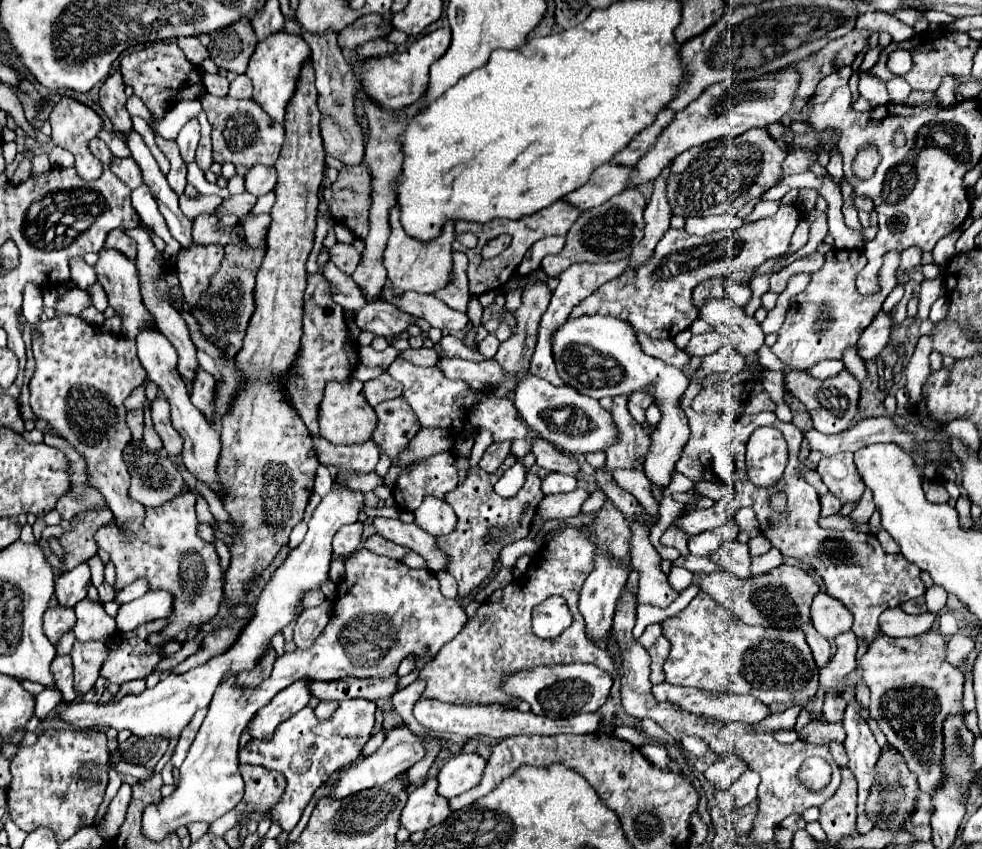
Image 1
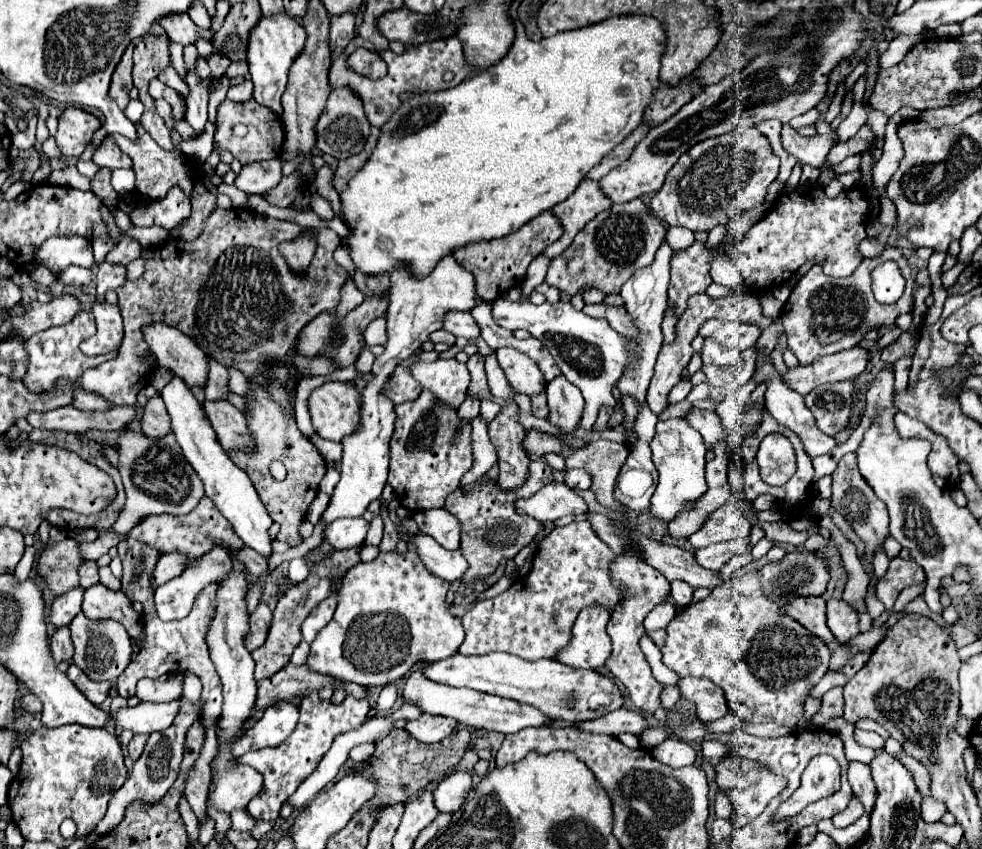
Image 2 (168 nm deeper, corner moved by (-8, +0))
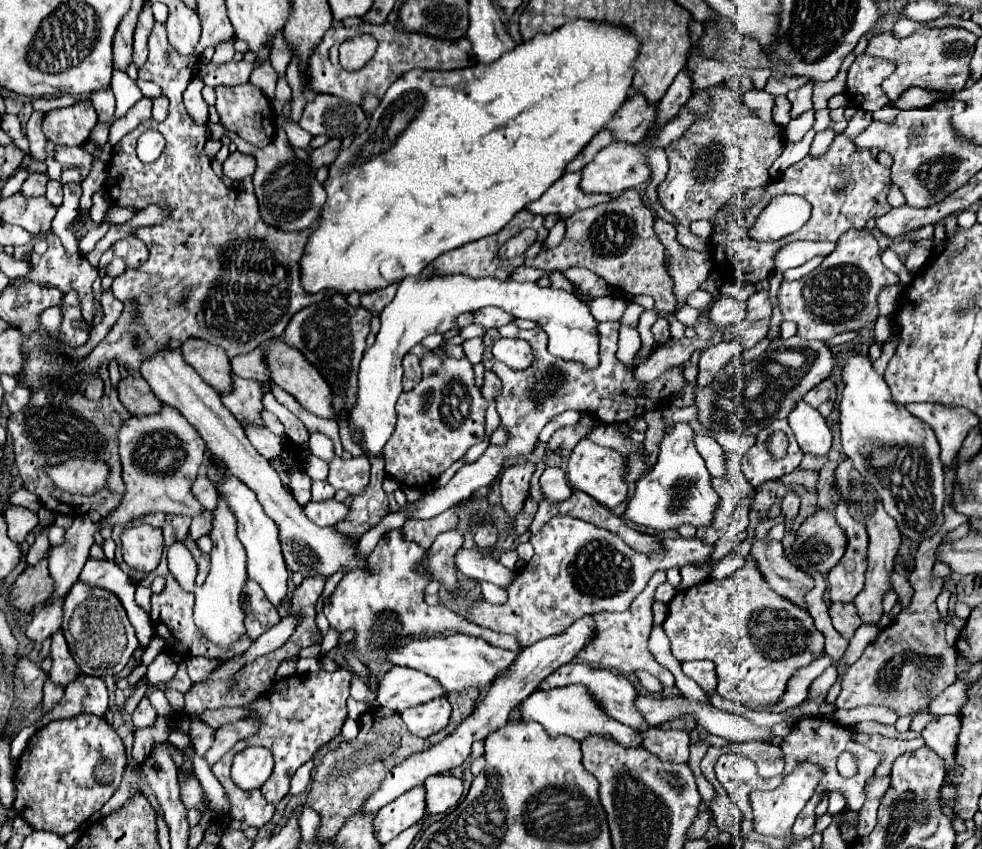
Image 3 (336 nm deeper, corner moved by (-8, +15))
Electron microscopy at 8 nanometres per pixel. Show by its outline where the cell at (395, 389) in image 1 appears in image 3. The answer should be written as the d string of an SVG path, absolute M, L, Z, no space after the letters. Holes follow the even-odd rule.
M408 354L408 356L404 358L404 392L412 390L420 380L422 380L420 360L418 360L418 356Z

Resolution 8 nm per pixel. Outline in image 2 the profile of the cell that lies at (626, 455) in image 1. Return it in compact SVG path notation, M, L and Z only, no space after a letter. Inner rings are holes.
M664 241L660 245L660 249L656 251L656 257L652 261L652 265L638 269L622 287L620 295L626 301L626 311L632 315L632 319L636 319L636 325L640 327L640 331L644 331L644 335L648 335L648 339L644 339L644 343L636 343L630 339L632 347L636 347L640 351L640 367L636 369L636 375L624 375L624 379L618 383L618 391L620 395L628 395L636 399L638 409L642 409L642 405L646 403L646 391L650 385L650 379L654 375L654 365L656 365L656 357L658 351L662 347L662 331L660 331L660 323L664 319L664 311L666 311L666 289L670 283L670 257L672 257L672 247L668 245L668 241Z

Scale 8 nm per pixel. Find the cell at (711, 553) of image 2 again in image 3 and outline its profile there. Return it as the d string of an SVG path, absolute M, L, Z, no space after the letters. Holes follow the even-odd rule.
M572 516L552 518L540 532L532 534L530 544L534 546L534 556L518 572L514 584L508 586L508 602L496 606L480 600L470 608L468 616L478 626L516 636L524 648L564 632L586 614L628 610L654 572L704 562L714 550L714 546L706 546L698 538L664 538L660 552L644 554L632 550L620 536Z

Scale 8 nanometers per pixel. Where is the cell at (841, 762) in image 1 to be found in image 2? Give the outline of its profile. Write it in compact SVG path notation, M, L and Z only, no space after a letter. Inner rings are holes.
M850 761L848 763L848 781L852 785L852 791L856 795L860 795L860 801L864 803L866 813L872 811L872 803L876 799L876 787L872 783L872 775L870 775L870 767L866 763L858 763L858 761Z

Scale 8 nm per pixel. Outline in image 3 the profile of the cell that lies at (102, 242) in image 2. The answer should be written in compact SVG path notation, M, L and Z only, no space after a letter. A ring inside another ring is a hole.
M102 188L102 190L94 192L94 196L92 196L92 210L90 210L90 216L92 216L92 222L94 224L100 224L102 222L104 212L106 212L108 206L110 206L110 200L108 200L106 190Z

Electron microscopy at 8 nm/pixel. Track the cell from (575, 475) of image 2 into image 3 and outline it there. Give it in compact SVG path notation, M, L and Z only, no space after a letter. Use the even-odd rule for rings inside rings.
M588 438L580 440L570 458L568 458L568 482L576 488L598 500L606 508L616 508L628 498L628 484L626 484L626 474L628 474L628 458L622 456L616 450L596 446Z

